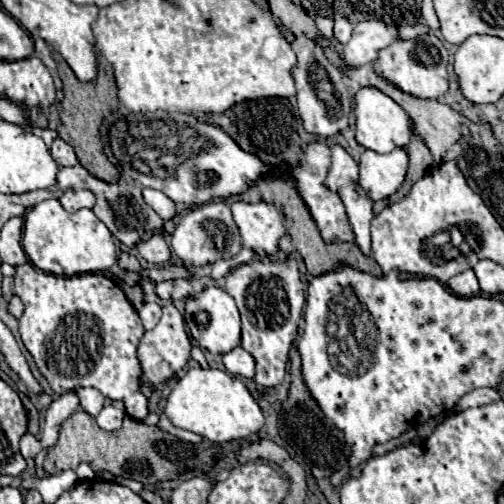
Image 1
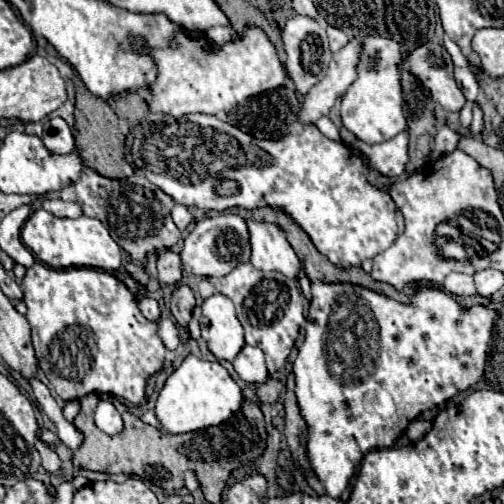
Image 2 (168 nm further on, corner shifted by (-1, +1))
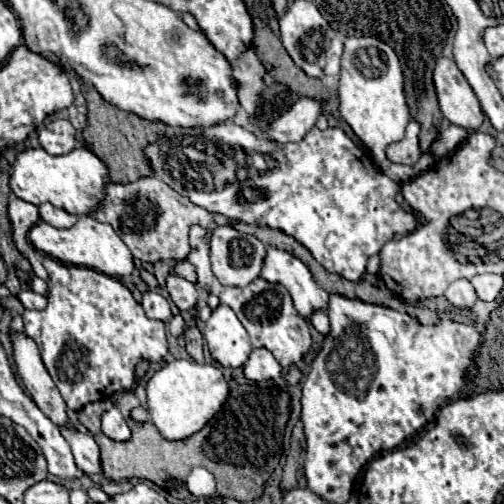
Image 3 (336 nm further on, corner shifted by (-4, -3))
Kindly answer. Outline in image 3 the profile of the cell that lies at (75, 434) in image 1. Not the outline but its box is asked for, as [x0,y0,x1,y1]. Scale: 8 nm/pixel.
[78,384,290,502]

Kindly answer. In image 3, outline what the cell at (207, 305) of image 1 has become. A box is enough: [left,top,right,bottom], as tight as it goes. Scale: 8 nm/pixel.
[204,304,252,368]

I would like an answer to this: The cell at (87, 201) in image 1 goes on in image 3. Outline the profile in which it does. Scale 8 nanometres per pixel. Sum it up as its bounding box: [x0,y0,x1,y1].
[40,204,78,228]

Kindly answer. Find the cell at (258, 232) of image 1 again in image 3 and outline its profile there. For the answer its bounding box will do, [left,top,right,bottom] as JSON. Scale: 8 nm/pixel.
[260,246,328,318]

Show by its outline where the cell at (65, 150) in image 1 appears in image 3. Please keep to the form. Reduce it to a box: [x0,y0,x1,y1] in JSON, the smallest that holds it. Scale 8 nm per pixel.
[38,120,76,154]

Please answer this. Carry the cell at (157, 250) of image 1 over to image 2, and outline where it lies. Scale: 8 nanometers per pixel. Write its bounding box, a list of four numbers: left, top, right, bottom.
[157,250,183,286]

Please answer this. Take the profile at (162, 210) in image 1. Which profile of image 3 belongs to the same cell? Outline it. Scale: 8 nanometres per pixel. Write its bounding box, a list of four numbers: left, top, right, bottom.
[188,226,310,368]

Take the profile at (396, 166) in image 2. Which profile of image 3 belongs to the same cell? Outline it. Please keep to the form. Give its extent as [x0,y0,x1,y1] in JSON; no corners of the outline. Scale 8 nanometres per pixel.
[386,120,420,166]

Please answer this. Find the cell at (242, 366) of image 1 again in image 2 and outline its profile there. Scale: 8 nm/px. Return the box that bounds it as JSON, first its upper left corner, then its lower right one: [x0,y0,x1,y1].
[233,346,269,384]

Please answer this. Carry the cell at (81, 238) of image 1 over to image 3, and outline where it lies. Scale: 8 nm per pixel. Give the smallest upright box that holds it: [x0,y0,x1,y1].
[28,216,134,276]

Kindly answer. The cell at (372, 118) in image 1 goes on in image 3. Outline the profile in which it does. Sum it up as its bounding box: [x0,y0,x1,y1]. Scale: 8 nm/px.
[338,38,415,184]

